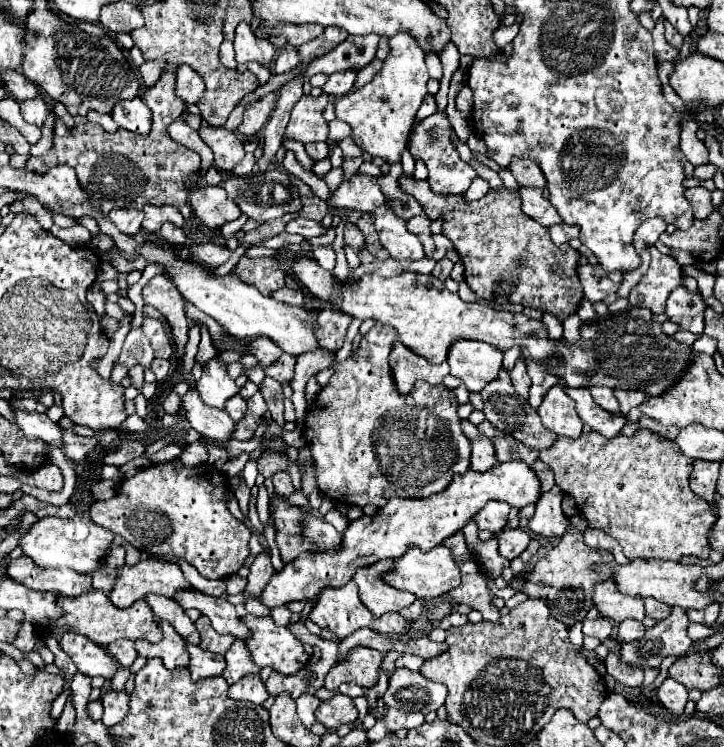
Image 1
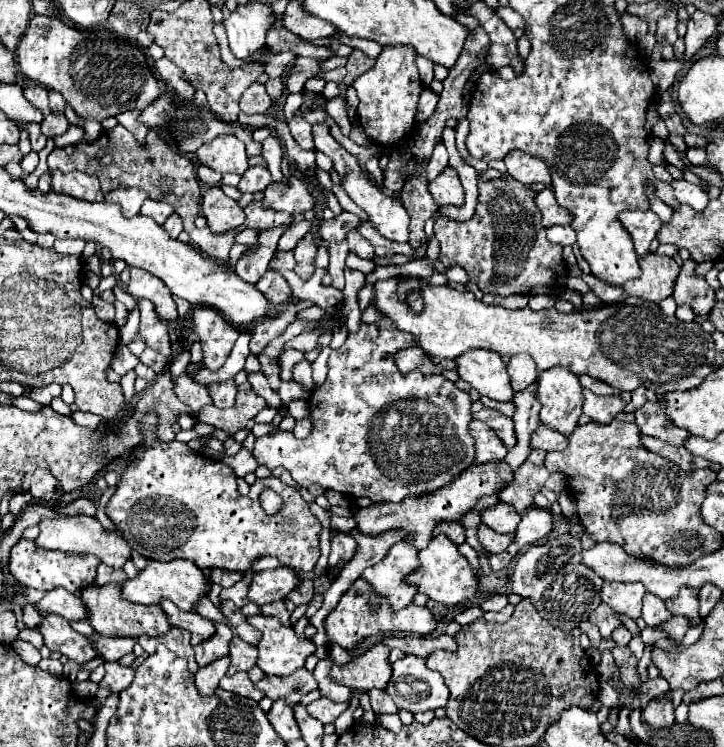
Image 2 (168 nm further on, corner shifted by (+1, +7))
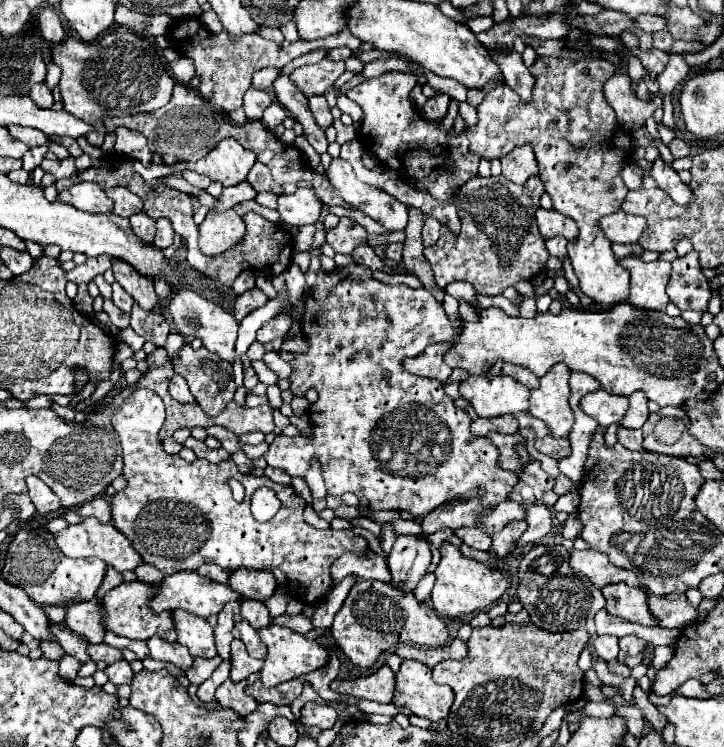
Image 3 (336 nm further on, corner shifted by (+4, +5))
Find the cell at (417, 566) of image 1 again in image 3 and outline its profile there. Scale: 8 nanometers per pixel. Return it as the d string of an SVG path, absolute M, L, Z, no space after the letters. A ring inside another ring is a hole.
M442 544L440 548L442 560L436 568L436 584L434 590L430 594L430 602L432 608L446 618L458 618L464 614L472 614L472 612L482 612L486 610L492 602L500 600L502 594L510 588L510 578L506 574L502 574L498 568L492 568L486 562L474 560L474 558L466 558L456 546L452 544Z

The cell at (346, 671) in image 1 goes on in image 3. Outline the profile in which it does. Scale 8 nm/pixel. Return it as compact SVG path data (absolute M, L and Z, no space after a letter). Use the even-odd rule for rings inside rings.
M382 666L376 674L366 676L366 678L356 678L356 680L334 680L330 688L338 694L346 696L356 696L356 698L366 698L374 700L380 704L392 704L394 698L394 672L388 666Z

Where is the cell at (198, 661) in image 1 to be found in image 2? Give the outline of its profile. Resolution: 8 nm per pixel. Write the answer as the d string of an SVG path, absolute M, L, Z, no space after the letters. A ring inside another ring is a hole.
M217 658L217 662L211 662L209 666L203 666L199 668L199 672L195 674L195 684L197 684L197 690L203 694L203 696L209 696L215 692L219 680L225 676L229 668L229 658Z

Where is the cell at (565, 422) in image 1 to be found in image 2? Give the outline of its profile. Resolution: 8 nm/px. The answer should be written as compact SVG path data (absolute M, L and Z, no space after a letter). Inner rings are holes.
M557 366L553 370L541 372L537 384L537 398L541 402L541 422L569 436L579 426L577 420L583 412L583 388L577 376Z

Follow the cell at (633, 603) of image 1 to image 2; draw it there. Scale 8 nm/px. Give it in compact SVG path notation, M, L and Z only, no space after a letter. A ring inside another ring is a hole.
M603 582L601 600L611 606L615 612L627 614L637 620L641 616L641 598L645 588L641 584L621 584L621 582Z

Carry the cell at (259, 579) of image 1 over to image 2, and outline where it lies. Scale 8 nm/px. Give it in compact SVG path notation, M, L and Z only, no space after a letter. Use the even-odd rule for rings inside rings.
M249 570L249 572L245 572L245 574L243 574L243 580L241 580L241 582L237 582L237 586L225 588L225 590L221 592L221 600L233 600L239 608L241 608L241 606L245 606L245 604L249 602L247 594L249 594L249 586L251 586L253 574L255 574L255 572L253 572L253 570Z

